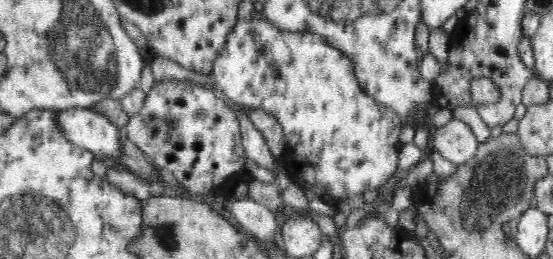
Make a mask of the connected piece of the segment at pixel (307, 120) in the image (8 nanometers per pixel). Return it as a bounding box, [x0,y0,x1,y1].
[210,17,404,198]

